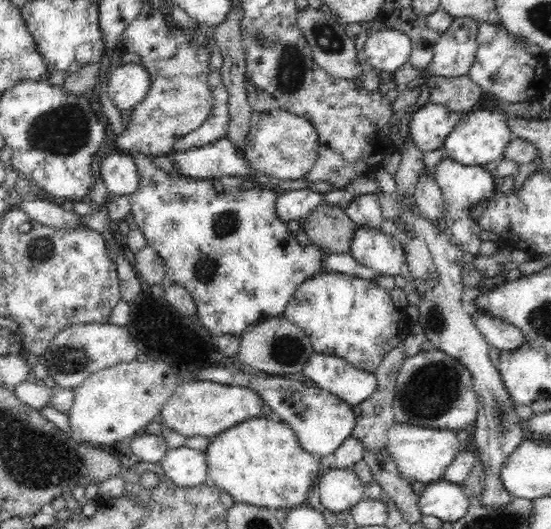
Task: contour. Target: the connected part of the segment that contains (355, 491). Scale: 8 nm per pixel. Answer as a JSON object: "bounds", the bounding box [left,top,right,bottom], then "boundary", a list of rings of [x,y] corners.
{"bounds":[316,465,367,513],"boundary":[[[325,465],[316,486],[322,505],[332,513],[350,512],[352,507],[366,498],[364,490],[367,485],[349,468],[333,469]]]}

